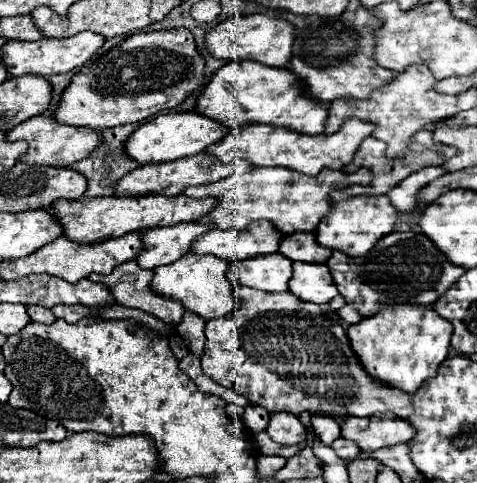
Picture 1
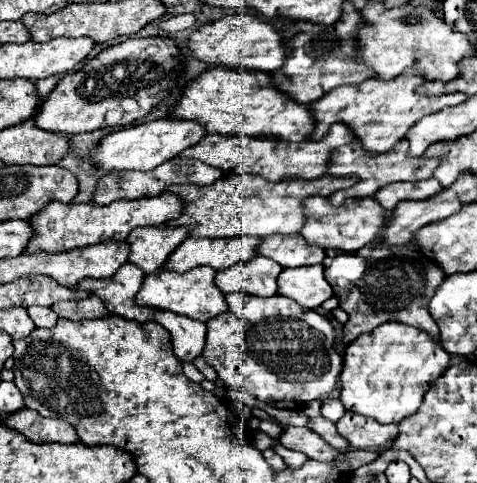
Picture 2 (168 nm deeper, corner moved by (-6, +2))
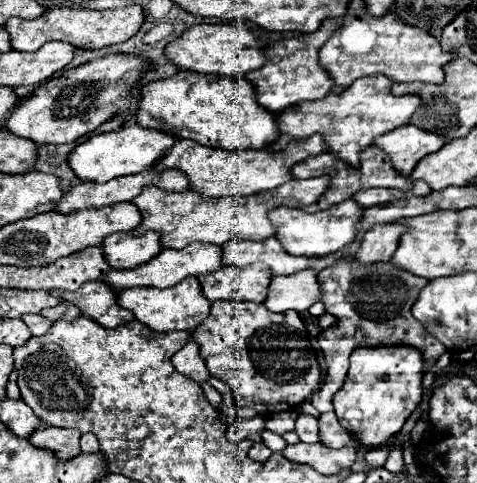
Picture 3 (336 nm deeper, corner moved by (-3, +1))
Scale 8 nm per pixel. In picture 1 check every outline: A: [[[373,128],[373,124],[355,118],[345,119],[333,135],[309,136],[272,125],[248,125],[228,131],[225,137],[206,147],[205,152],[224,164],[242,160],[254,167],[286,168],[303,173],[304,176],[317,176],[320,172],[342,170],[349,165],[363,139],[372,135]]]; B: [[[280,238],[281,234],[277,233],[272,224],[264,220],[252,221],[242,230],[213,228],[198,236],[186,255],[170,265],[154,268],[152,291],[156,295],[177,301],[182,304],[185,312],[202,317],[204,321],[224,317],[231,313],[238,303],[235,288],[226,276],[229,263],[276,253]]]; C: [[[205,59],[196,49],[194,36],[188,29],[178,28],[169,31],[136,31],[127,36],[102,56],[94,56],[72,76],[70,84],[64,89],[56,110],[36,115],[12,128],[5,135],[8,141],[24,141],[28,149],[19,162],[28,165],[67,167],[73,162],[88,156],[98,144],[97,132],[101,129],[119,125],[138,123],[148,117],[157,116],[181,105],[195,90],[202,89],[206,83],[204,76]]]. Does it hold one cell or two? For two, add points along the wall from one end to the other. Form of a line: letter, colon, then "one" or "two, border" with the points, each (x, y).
A: one
B: two, border (188, 252), (218, 256), (229, 262)
C: two, border (50, 113), (55, 120), (64, 125), (84, 126), (97, 131)

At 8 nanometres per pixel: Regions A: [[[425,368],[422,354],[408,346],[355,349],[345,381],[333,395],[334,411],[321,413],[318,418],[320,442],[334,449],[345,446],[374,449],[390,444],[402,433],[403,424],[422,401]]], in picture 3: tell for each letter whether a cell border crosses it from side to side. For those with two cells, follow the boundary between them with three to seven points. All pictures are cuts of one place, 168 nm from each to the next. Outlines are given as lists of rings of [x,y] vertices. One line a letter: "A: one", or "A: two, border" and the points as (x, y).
A: two, border (334, 410), (339, 423), (356, 440), (358, 446)

